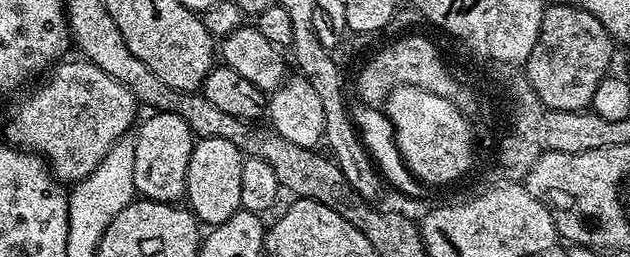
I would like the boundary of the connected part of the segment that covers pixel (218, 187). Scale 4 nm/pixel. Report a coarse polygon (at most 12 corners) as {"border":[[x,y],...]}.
{"border":[[202,137],[187,163],[184,200],[202,226],[241,208],[243,154]]}

